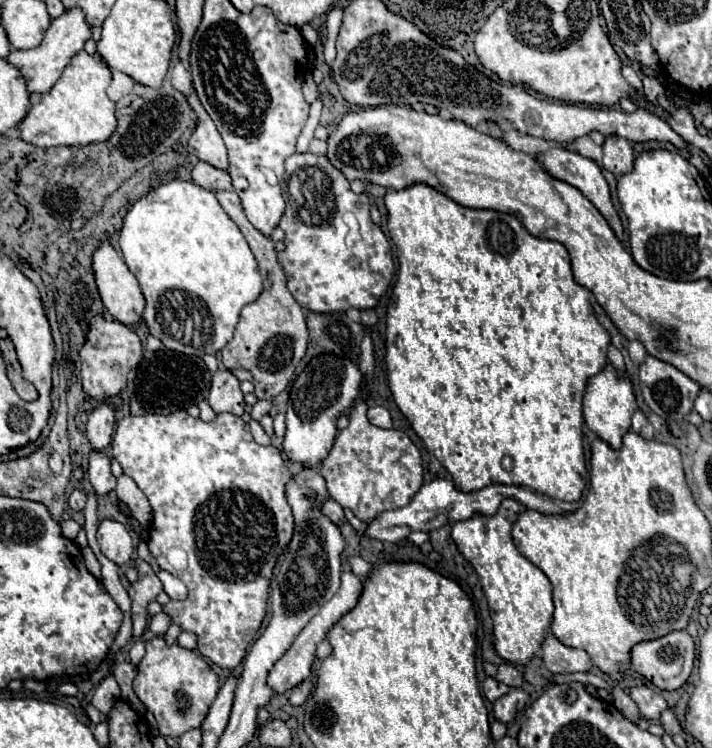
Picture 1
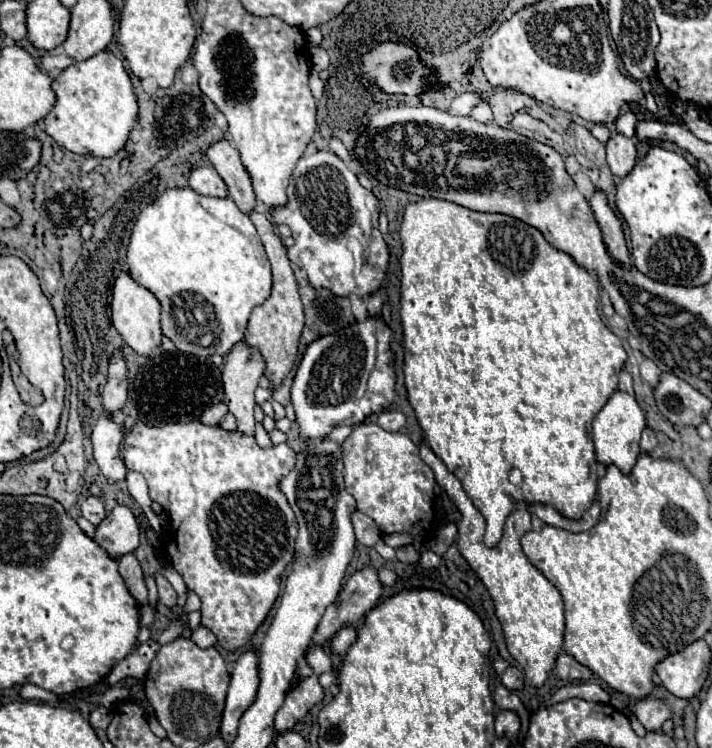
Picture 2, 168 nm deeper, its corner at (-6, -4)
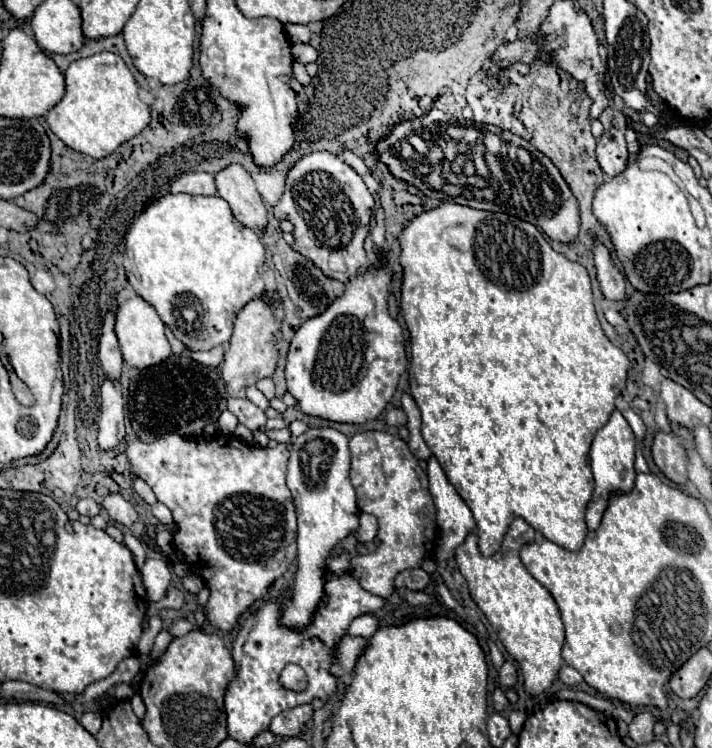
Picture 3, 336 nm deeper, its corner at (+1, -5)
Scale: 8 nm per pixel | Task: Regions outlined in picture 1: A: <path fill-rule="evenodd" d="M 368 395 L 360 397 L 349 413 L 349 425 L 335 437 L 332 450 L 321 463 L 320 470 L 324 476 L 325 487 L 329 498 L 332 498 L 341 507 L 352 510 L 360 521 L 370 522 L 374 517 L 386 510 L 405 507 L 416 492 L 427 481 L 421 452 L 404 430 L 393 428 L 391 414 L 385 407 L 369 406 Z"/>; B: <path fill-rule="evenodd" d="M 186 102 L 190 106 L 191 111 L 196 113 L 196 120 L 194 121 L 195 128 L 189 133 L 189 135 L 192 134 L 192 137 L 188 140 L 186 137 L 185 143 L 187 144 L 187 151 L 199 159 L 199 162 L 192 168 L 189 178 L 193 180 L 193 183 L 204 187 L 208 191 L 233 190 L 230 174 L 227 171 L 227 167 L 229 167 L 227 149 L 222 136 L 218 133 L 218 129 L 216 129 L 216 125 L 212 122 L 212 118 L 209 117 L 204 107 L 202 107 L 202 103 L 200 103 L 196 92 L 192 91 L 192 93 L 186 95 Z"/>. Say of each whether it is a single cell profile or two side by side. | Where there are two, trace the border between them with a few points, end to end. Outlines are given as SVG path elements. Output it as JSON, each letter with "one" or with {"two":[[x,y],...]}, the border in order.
{"A":{"two":[[369,406],[366,409],[366,418],[370,422],[382,428],[392,428]]},"B":{"two":[[199,160],[204,160],[213,166],[226,170]]}}

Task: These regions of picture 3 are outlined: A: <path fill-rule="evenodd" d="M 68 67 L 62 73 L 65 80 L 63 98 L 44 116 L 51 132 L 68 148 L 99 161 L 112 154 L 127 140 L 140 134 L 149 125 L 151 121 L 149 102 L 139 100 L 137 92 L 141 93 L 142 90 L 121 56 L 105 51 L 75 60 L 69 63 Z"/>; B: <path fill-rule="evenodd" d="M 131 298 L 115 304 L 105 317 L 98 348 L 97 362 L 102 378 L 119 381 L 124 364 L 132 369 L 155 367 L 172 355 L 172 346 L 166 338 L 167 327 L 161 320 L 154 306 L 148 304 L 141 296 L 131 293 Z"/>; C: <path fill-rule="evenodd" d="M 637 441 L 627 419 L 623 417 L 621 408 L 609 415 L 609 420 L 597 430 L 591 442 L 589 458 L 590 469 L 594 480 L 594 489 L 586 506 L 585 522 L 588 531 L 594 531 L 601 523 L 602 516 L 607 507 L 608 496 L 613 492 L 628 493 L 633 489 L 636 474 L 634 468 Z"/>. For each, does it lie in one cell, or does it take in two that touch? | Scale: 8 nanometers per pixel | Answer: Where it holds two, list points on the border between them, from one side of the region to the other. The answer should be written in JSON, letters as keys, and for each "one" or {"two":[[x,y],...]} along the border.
{"A":"one","B":{"two":[[113,310],[113,331],[125,363]]},"C":"one"}

